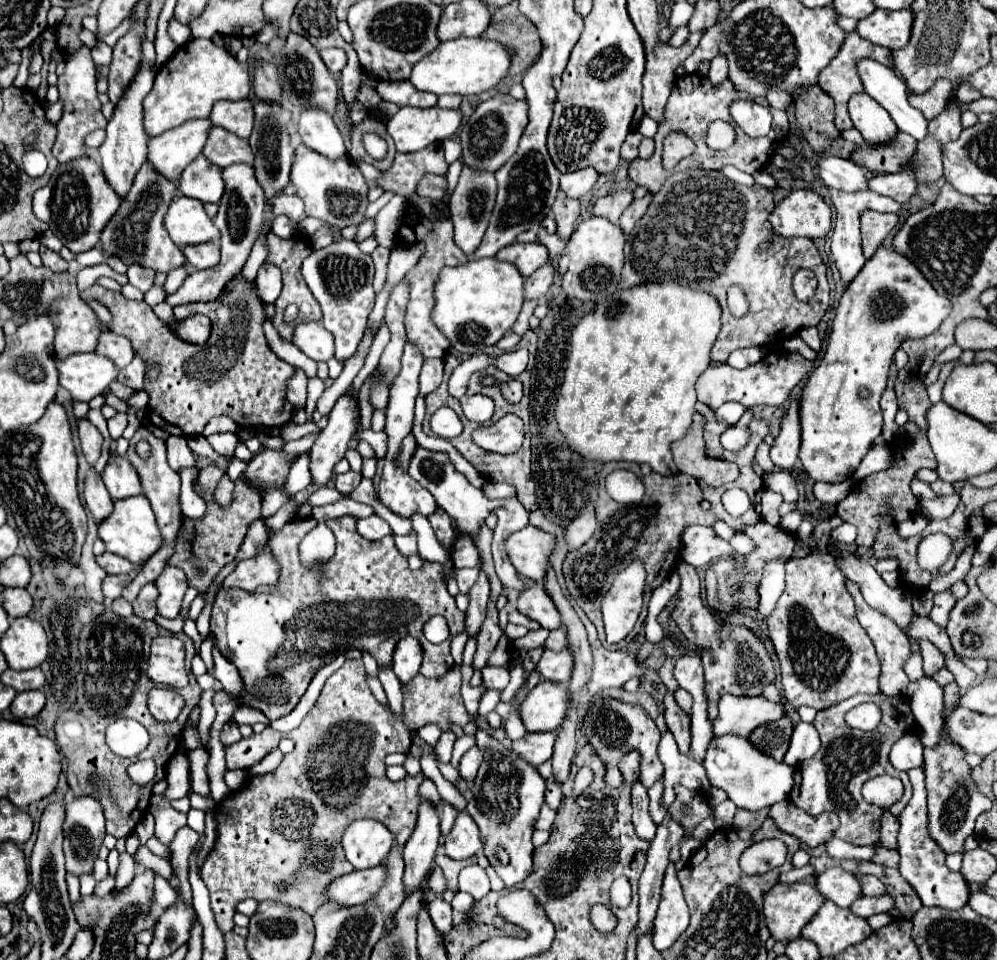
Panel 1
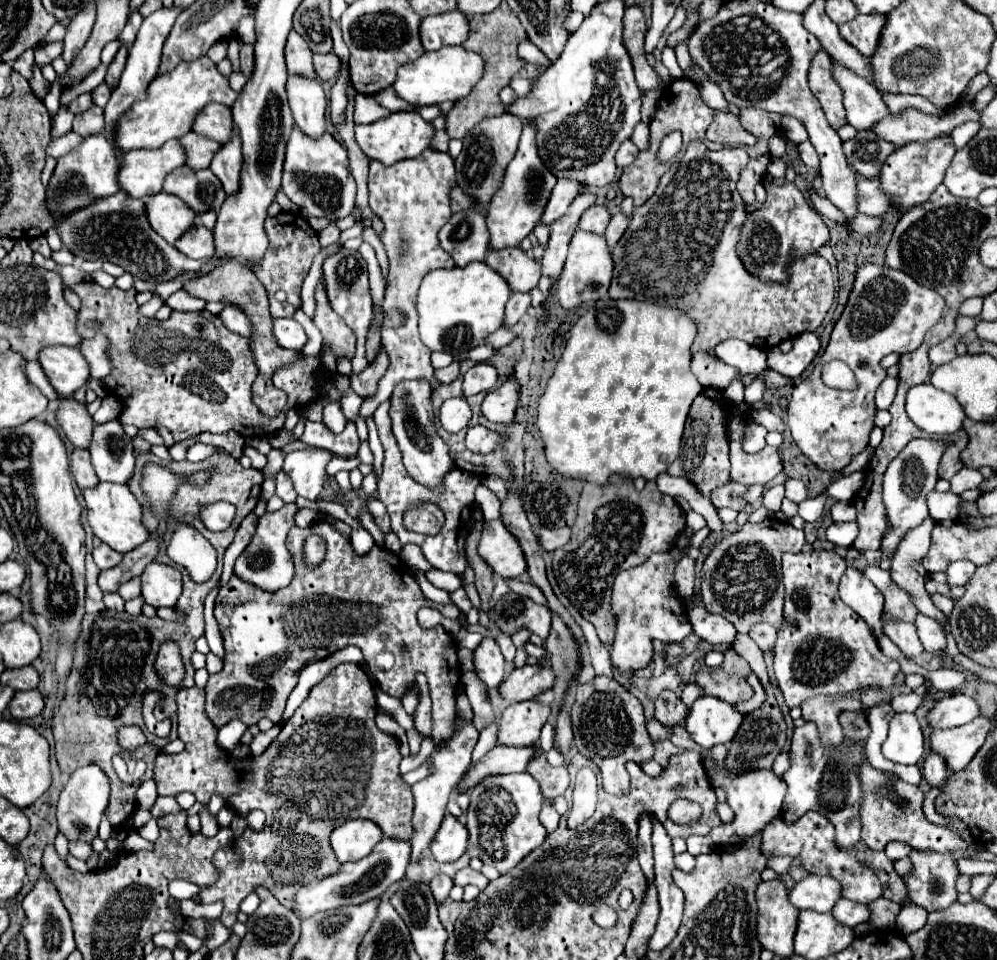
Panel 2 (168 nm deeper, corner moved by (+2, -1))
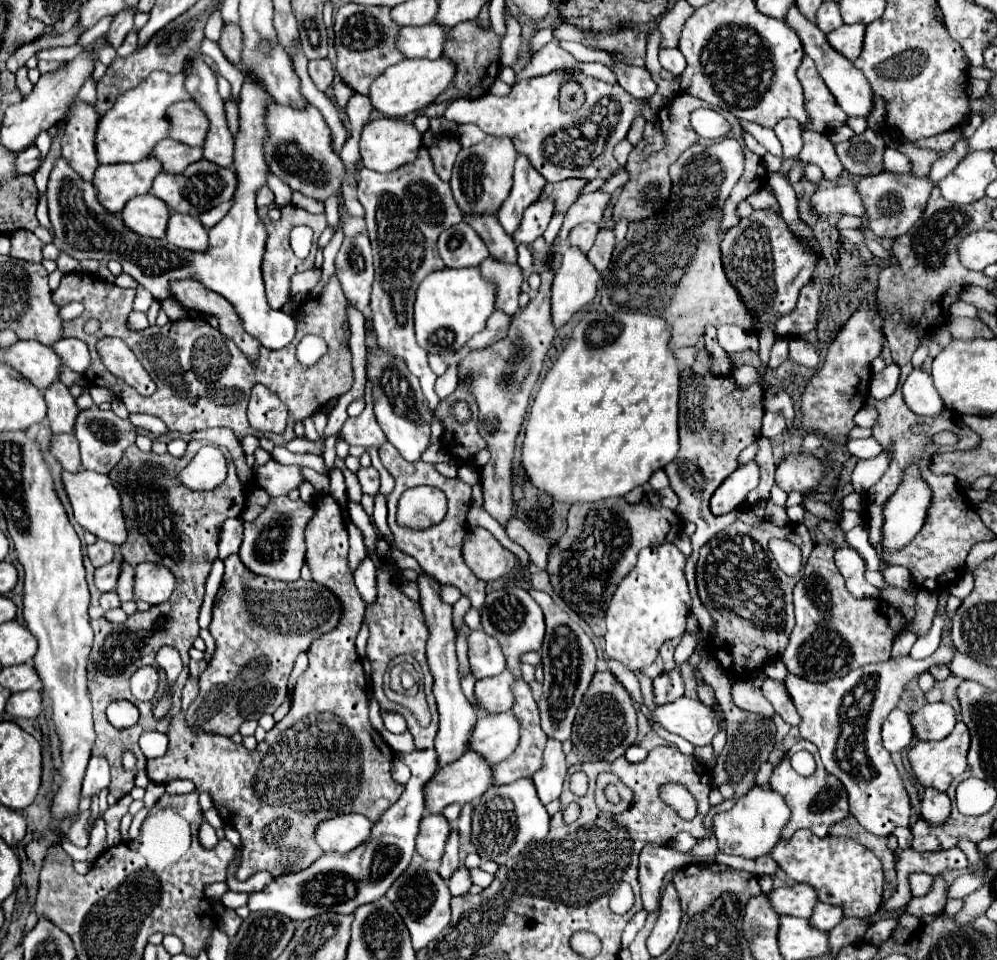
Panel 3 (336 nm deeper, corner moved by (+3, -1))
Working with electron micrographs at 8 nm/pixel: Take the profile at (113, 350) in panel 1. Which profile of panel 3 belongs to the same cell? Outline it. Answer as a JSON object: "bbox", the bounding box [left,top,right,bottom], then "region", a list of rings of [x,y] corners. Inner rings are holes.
{"bbox":[52,339,90,375],"region":[[[60,339],[56,345],[52,345],[60,357],[64,357],[64,365],[68,365],[72,371],[84,375],[90,367],[90,351],[88,345],[80,339]]]}

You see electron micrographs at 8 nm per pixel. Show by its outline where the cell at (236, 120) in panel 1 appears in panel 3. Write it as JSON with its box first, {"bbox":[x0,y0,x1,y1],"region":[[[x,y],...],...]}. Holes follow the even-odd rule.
{"bbox":[168,101,210,145],"region":[[[180,101],[168,109],[172,121],[170,139],[176,139],[186,145],[204,145],[204,139],[210,129],[210,121],[196,101]]]}

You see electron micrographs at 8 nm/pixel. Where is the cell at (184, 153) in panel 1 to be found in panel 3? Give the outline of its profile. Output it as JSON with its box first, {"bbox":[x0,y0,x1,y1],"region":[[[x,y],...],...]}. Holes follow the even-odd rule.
{"bbox":[94,157,162,213],"region":[[[146,157],[138,163],[100,165],[94,181],[100,203],[112,213],[122,211],[132,197],[146,195],[152,189],[152,181],[160,173],[160,167],[162,163],[154,157]]]}

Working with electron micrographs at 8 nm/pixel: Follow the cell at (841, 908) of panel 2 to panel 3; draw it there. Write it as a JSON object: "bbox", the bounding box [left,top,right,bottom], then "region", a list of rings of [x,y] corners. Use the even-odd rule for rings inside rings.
{"bbox":[812,903,844,931],"region":[[[818,903],[816,909],[814,909],[814,915],[812,915],[812,925],[830,931],[830,929],[834,929],[838,923],[842,923],[842,919],[844,919],[842,909],[832,907],[832,905],[828,905],[828,903]]]}

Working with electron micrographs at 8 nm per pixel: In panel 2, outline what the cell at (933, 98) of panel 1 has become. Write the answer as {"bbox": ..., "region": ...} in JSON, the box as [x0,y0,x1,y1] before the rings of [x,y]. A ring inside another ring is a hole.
{"bbox":[873,103,980,147],"region":[[[970,103],[960,105],[960,115],[950,115],[950,119],[933,117],[919,113],[915,109],[907,109],[903,115],[887,115],[885,119],[873,125],[873,133],[877,137],[893,143],[895,147],[903,147],[907,143],[925,143],[933,137],[949,135],[955,127],[967,121],[979,121],[980,115],[972,109]]]}

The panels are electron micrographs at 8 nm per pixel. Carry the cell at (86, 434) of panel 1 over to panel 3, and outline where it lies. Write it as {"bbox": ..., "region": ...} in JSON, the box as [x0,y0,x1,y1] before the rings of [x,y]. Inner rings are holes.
{"bbox":[44,381,80,435],"region":[[[56,381],[56,385],[52,385],[52,389],[44,391],[44,399],[48,405],[50,429],[56,435],[58,433],[72,433],[80,409],[78,409],[76,399],[72,397],[70,389],[62,381]]]}

